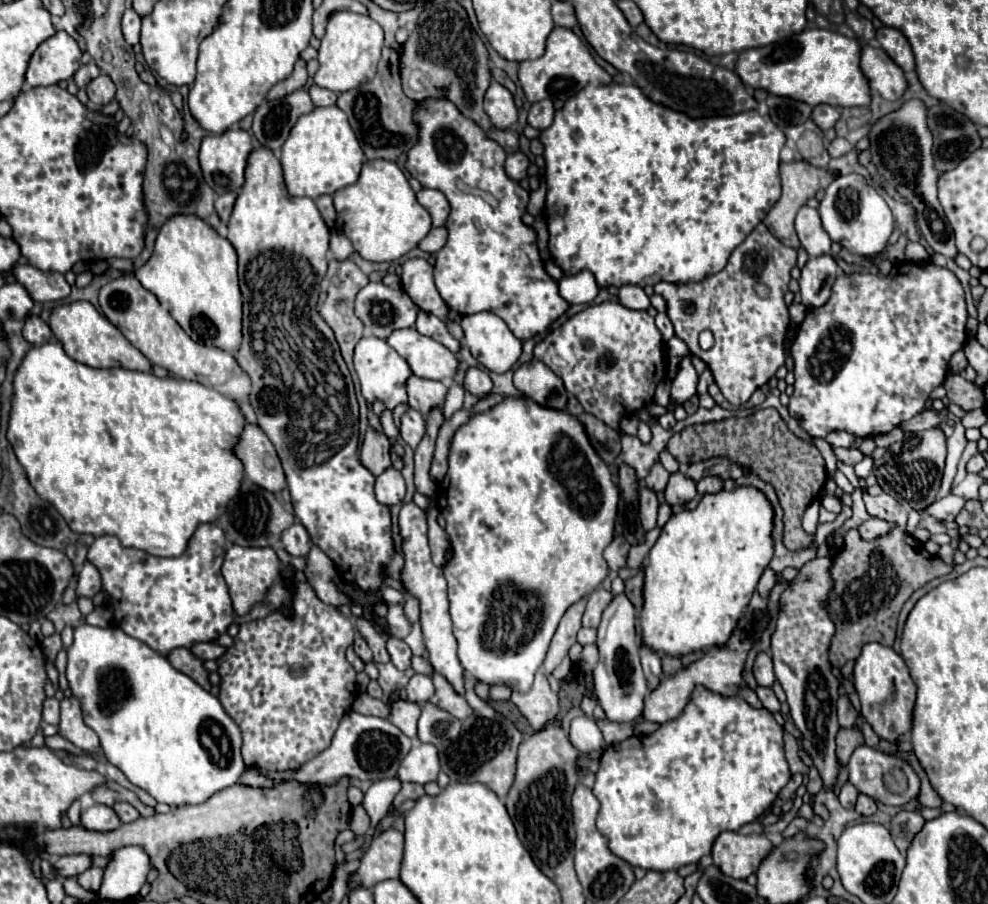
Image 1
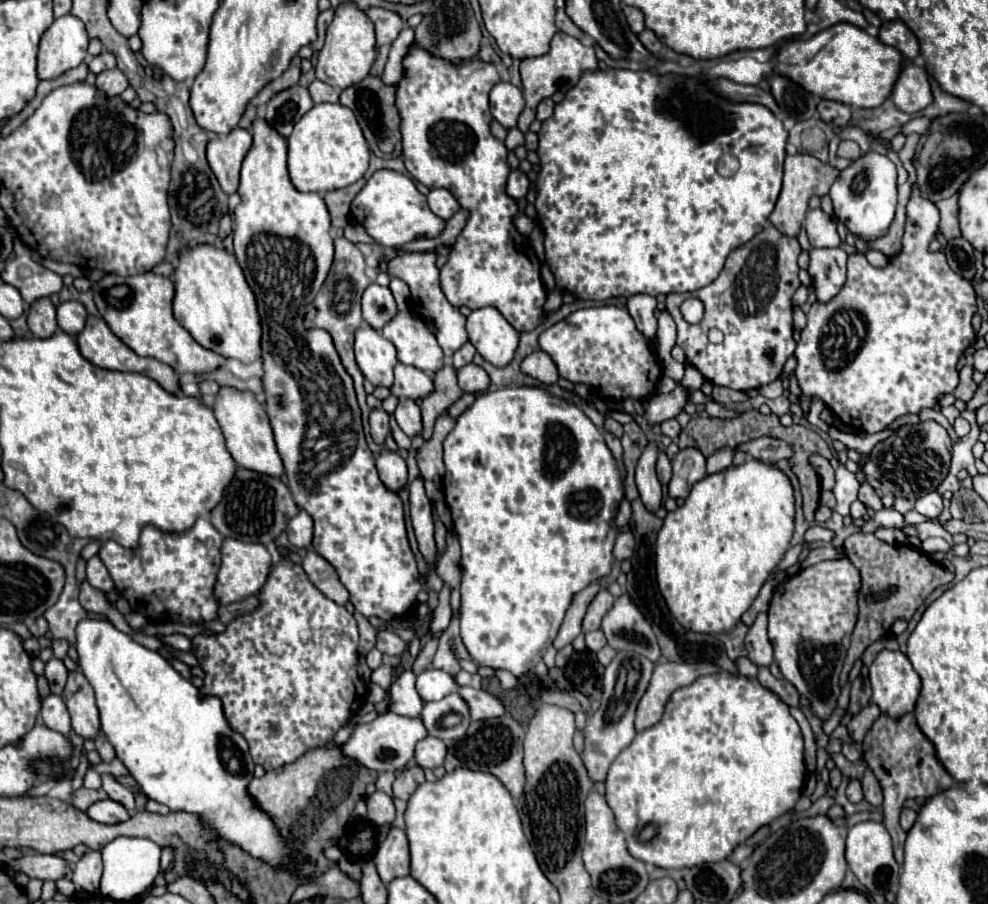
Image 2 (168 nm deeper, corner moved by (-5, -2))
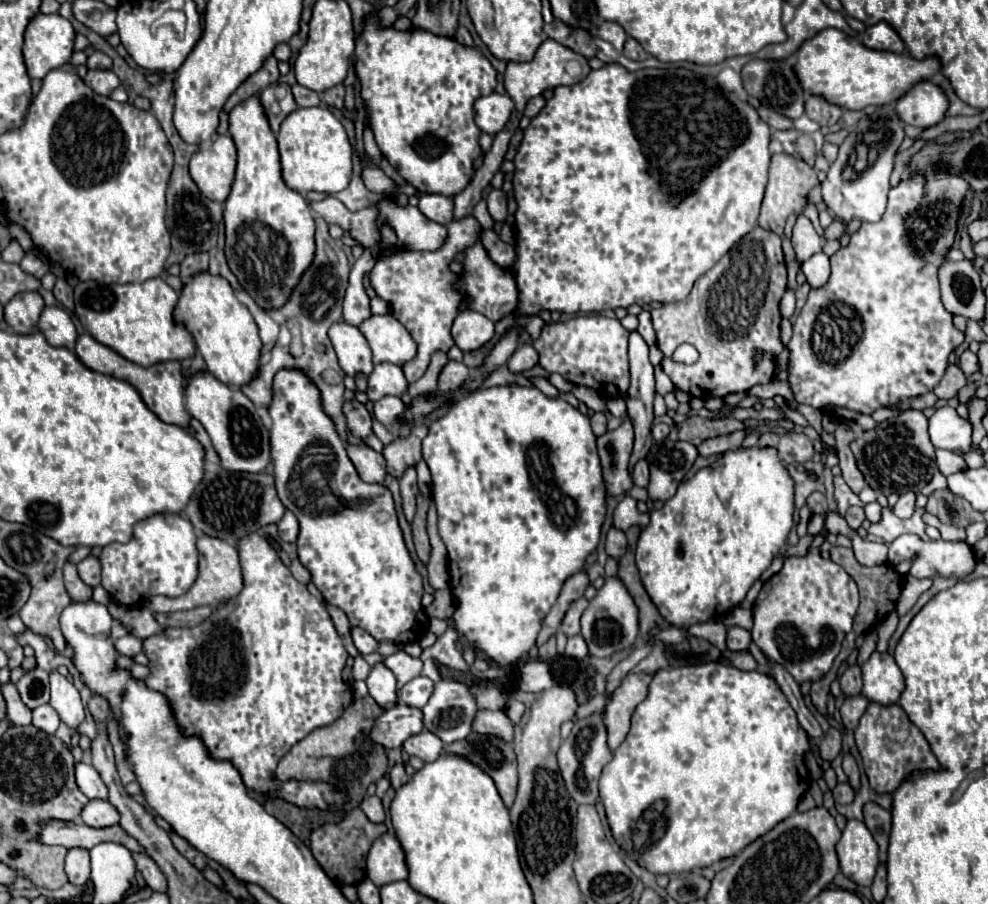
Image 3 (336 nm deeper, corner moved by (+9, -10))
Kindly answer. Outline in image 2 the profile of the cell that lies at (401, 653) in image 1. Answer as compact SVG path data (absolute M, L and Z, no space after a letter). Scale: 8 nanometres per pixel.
M380 630L376 634L376 648L380 652L384 652L384 654L402 656L402 652L406 650L406 644L404 644L404 640L398 634L394 634L390 630Z

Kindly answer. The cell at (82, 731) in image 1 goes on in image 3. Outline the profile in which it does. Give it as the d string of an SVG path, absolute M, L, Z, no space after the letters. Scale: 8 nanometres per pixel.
M50 672L50 688L52 688L50 706L58 712L60 720L66 726L76 730L84 722L84 706L80 702L76 686L58 672Z

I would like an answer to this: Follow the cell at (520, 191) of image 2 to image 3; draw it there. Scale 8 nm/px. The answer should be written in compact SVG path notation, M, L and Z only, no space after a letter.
M492 188L486 202L488 202L488 212L492 214L492 218L496 222L502 222L506 218L506 194L504 194L504 190Z

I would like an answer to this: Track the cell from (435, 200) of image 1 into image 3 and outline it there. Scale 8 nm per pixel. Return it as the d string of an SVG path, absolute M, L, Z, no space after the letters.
M424 194L420 196L418 210L428 218L442 226L448 226L452 222L452 200L440 194Z

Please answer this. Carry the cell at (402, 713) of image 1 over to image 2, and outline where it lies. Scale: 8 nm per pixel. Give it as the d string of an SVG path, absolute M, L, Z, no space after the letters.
M404 670L394 678L390 686L390 696L392 696L390 710L392 712L400 716L420 716L424 702L420 700L414 688L414 682L416 682L416 674L412 670Z

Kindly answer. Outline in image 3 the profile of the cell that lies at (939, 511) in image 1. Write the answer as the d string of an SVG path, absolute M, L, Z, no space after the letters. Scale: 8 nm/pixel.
M914 492L902 494L902 496L898 498L896 506L894 506L894 514L896 514L898 518L912 518L914 510L916 510L916 494L914 494Z

